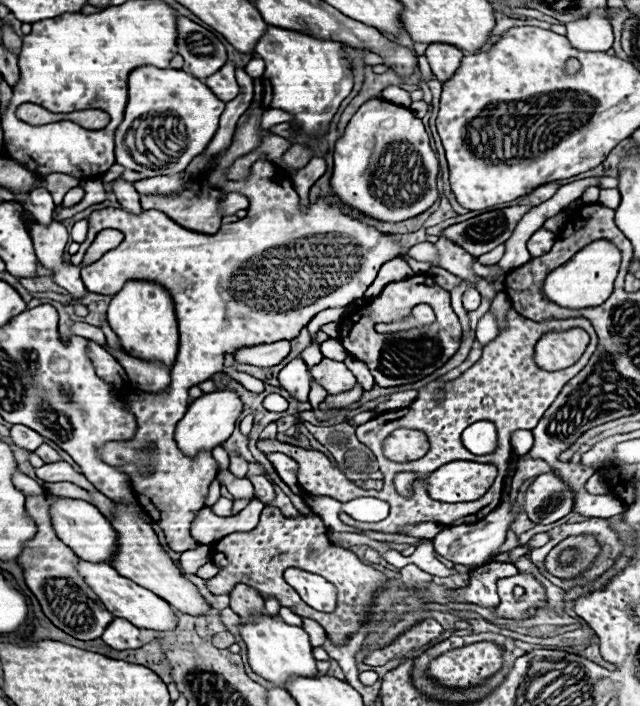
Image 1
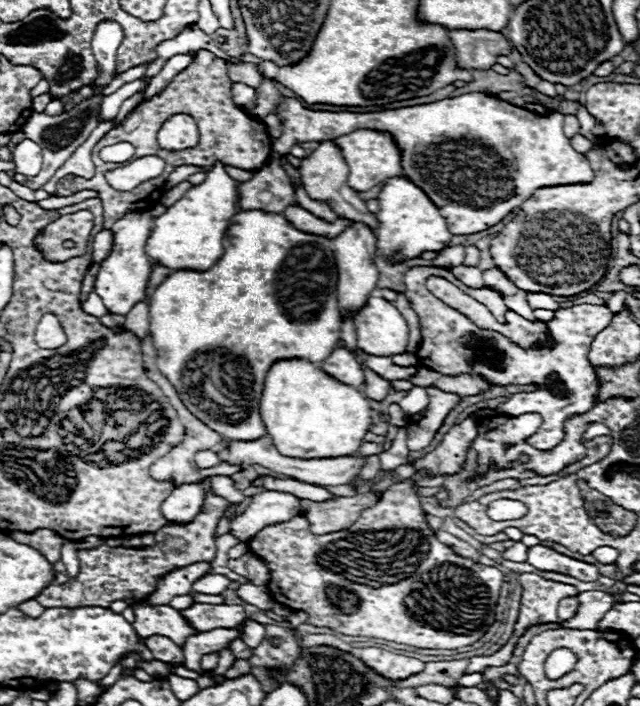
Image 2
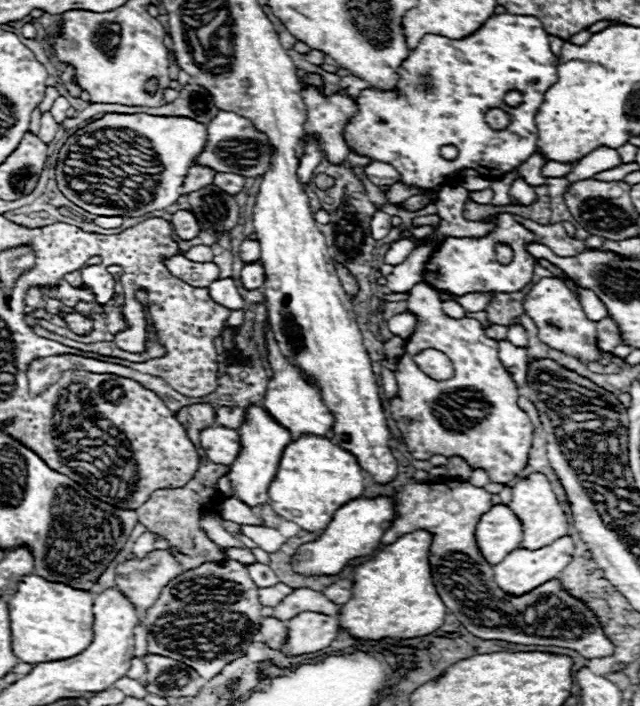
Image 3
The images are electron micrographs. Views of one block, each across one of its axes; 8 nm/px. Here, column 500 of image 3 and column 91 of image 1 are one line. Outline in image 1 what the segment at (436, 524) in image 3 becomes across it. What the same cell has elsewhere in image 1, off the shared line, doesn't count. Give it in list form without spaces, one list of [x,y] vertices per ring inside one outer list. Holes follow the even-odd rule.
[[[48,494],[26,498],[26,512],[38,526],[38,532],[32,540],[26,542],[22,554],[18,556],[18,566],[24,572],[26,586],[32,590],[32,594],[40,602],[42,612],[54,626],[78,640],[96,640],[102,636],[102,630],[106,630],[114,616],[102,606],[102,602],[98,602],[98,598],[94,598],[94,592],[74,570],[74,562],[78,562],[78,556],[62,540],[58,540],[56,532],[52,530],[48,516],[50,502],[54,502],[54,498]],[[34,552],[38,552],[38,556],[34,556]]]

